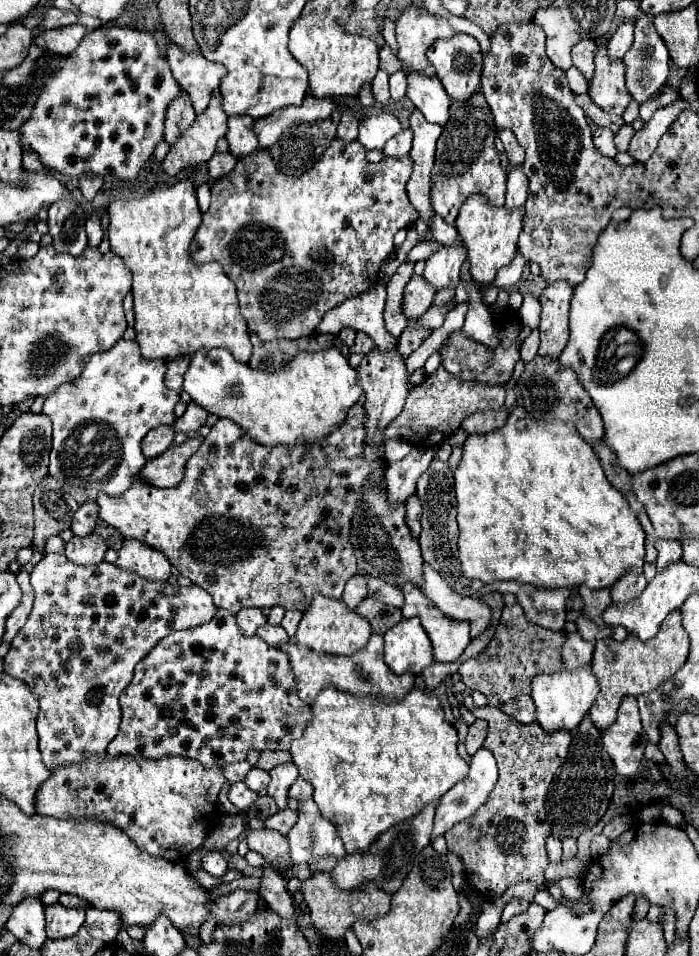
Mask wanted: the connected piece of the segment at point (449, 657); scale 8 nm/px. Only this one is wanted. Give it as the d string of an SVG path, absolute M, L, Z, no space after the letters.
M405 584L401 590L405 594L405 604L403 604L401 612L405 618L419 614L421 624L433 642L435 660L437 662L455 662L461 656L461 652L467 648L467 644L471 642L469 626L467 626L469 622L459 622L459 620L447 618L413 584Z

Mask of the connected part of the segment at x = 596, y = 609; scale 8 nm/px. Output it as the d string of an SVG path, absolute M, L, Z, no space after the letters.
M581 584L579 588L579 594L585 602L585 608L583 612L589 614L589 618L597 624L603 624L603 612L607 608L607 604L611 604L611 588L601 588L601 590L591 590L587 588L585 584Z

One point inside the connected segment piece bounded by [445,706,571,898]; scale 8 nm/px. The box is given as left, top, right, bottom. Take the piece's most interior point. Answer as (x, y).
(528, 758)

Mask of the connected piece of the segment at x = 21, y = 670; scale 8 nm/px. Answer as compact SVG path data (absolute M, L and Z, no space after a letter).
M45 554L31 572L31 586L35 590L31 616L11 642L11 650L3 664L7 674L27 682L31 692L39 698L39 750L47 768L81 762L85 752L105 752L119 732L119 694L131 682L135 664L141 662L167 634L201 626L217 612L211 594L199 586L181 588L173 582L143 580L143 576L107 562L79 566L67 560L65 554Z

